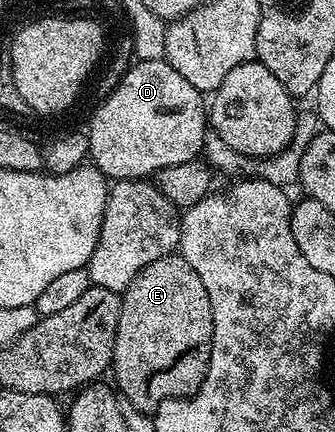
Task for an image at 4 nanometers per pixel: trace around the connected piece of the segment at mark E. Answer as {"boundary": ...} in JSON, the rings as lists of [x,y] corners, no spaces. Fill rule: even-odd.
{"boundary":[[[178,254],[149,262],[121,294],[121,318],[110,366],[118,395],[138,412],[154,413],[161,402],[184,395],[178,364],[191,368],[190,387],[199,388],[209,366],[212,342],[213,310],[193,266]]]}

